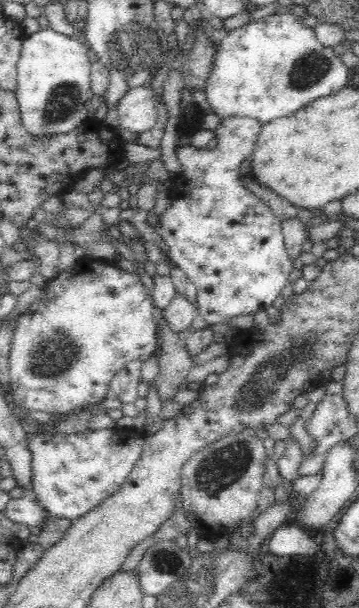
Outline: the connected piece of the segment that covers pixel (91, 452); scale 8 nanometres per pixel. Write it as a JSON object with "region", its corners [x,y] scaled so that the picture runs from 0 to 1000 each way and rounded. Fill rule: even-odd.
{"region":[[[326,701],[284,707],[234,709],[217,714],[156,714],[120,711],[81,722],[89,747],[89,817],[139,852],[209,854],[237,849],[251,839],[273,834],[290,821],[326,809],[368,778],[390,755],[404,715],[370,706]]]}

